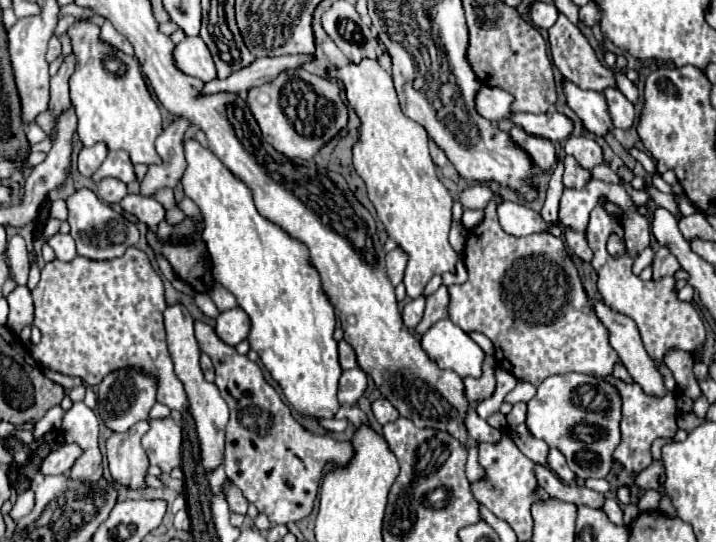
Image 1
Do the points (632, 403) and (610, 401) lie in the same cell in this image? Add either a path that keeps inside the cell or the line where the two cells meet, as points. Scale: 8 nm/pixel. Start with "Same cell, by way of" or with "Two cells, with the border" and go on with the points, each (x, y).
Two cells, with the border (606, 378), (608, 382), (611, 382), (611, 385), (614, 385), (619, 390), (622, 397), (622, 421), (620, 426), (622, 441), (613, 453), (616, 464)

